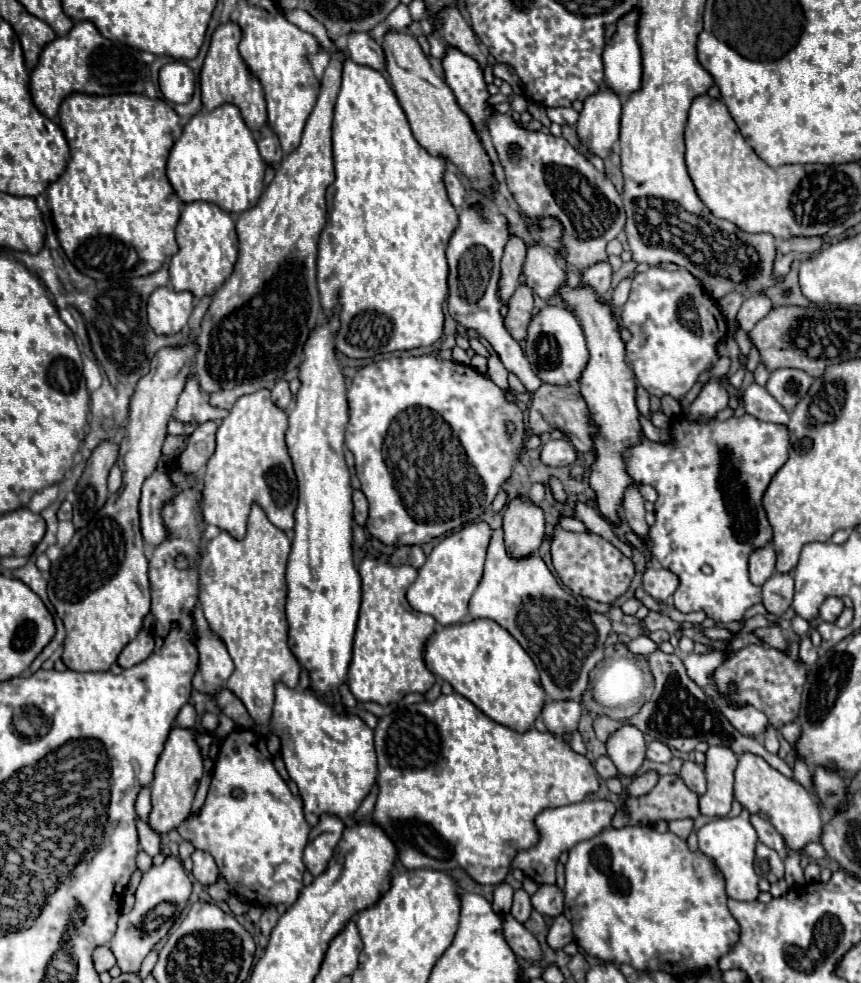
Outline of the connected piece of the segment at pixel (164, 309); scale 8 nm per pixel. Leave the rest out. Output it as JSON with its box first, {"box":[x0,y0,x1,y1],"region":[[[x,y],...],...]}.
{"box":[148,288,192,336],"region":[[[156,288],[148,298],[148,324],[156,334],[170,336],[180,332],[192,314],[192,294],[172,288]]]}

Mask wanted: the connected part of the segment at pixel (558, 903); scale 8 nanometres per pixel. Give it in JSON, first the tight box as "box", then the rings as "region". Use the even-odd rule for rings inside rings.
{"box":[532,886,564,916],"region":[[[540,886],[536,894],[532,894],[532,908],[546,916],[560,916],[564,906],[564,894],[556,886]]]}

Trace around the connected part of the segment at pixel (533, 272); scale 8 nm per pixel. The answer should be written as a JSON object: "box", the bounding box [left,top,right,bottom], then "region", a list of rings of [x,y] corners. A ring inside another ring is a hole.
{"box":[522,244,566,300],"region":[[[538,244],[528,248],[522,274],[526,276],[526,284],[534,290],[534,294],[544,300],[552,298],[566,282],[564,266],[548,252],[548,248]]]}

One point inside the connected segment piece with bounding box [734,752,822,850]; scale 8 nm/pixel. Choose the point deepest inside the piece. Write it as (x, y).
(760, 789)

